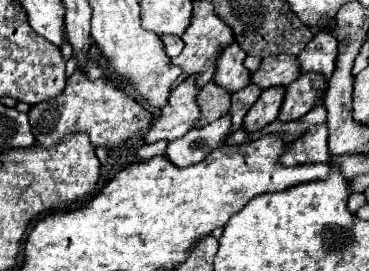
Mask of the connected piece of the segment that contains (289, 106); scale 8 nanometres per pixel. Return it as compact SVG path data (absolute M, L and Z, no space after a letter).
M300 74L292 84L284 88L284 100L280 108L280 122L292 122L310 112L320 102L320 90L326 92L326 82L320 74Z

